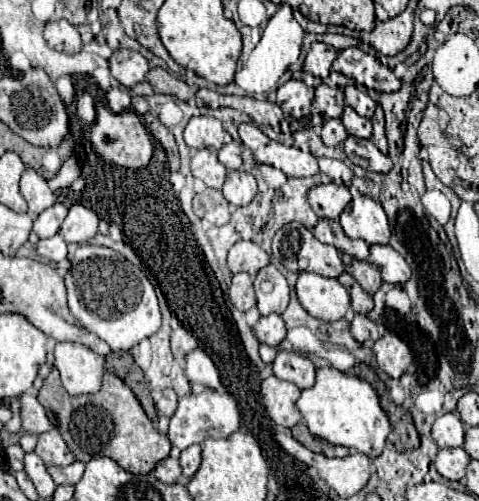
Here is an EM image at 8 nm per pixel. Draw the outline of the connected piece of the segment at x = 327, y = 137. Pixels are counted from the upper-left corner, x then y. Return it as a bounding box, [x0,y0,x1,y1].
[321,119,347,147]

